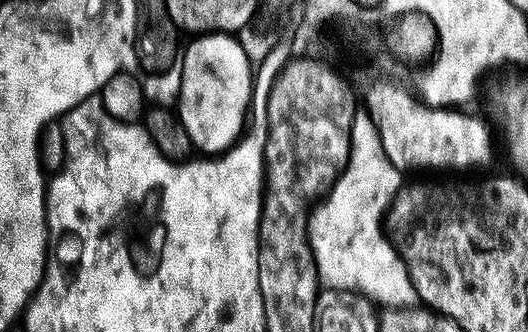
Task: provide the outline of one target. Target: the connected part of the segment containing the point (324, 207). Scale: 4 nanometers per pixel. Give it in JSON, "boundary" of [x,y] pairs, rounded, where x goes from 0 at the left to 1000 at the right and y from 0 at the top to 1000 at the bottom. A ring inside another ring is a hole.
{"boundary":[[[678,380],[669,389],[663,491],[623,557],[614,599],[600,617],[604,627],[585,642],[583,747],[612,870],[663,873],[684,843],[701,867],[723,867],[731,843],[746,843],[748,861],[761,867],[759,913],[777,922],[794,901],[792,880],[727,684],[731,642],[758,563],[756,509],[729,467],[708,470],[712,422],[703,389],[695,386]]]}

